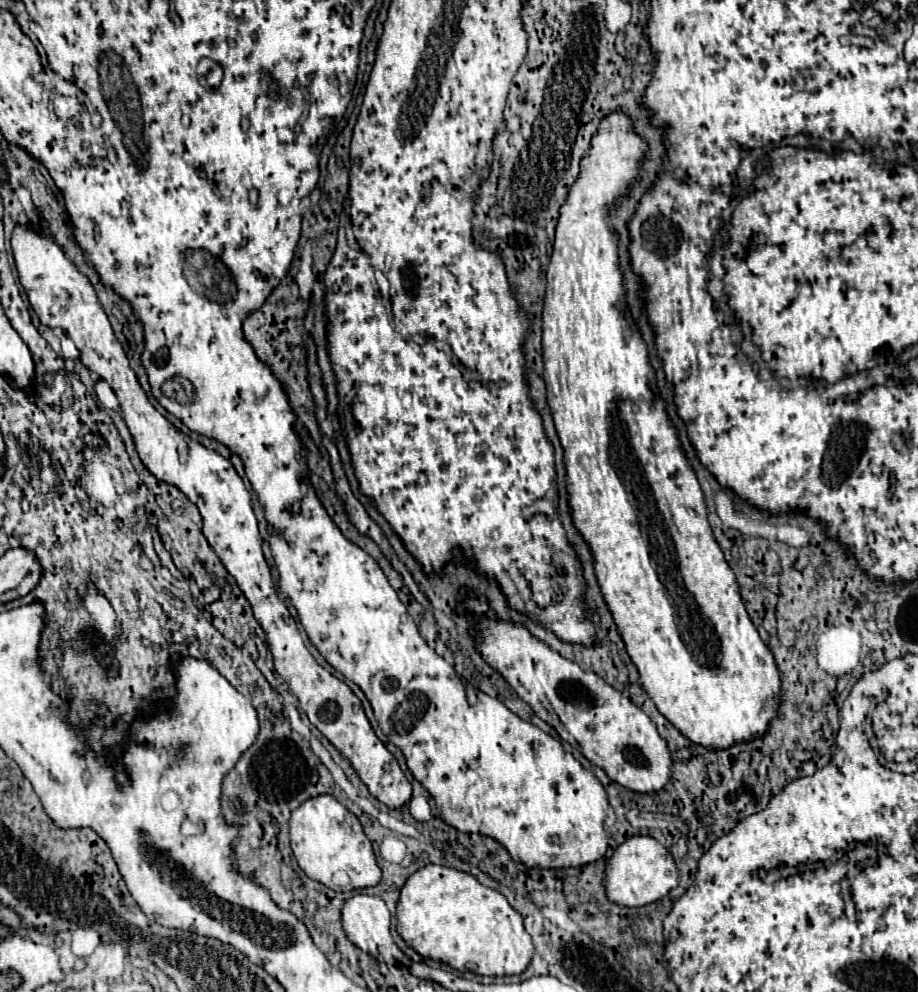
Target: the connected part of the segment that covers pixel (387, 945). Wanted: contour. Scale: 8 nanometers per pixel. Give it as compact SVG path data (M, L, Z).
M355 894L355 896L351 896L345 902L345 906L341 910L341 916L343 916L343 930L345 930L347 938L355 946L359 946L361 950L365 950L367 954L371 954L373 958L377 958L381 962L395 964L395 966L405 966L405 968L411 966L409 958L397 948L397 944L391 938L391 932L389 932L391 914L389 914L385 902L379 896L369 896L369 894Z

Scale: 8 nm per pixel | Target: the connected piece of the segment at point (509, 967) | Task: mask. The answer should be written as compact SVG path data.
M427 864L415 874L409 876L405 886L401 888L401 896L396 907L397 932L407 946L417 950L423 958L433 958L439 962L449 964L451 968L463 972L475 972L475 974L487 974L487 976L511 976L521 974L535 952L531 944L531 936L523 928L521 914L507 902L507 898L483 886L475 876L449 868L439 864Z

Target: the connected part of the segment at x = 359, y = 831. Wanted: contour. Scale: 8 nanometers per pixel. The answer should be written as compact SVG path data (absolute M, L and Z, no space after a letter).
M323 794L305 800L291 812L291 848L301 870L311 878L335 892L351 892L355 888L375 886L381 880L373 846L363 834L363 828L355 814L351 814L333 796Z

